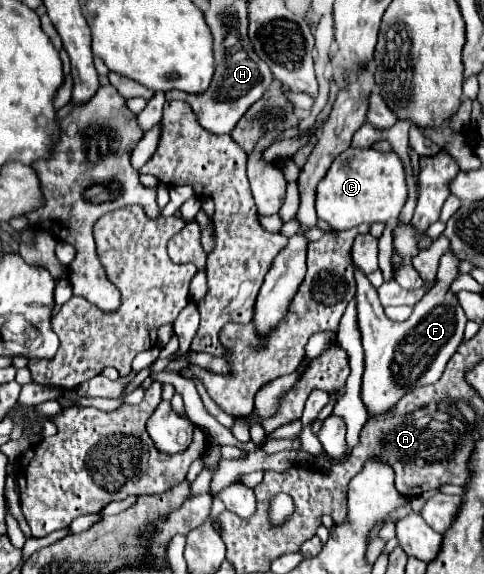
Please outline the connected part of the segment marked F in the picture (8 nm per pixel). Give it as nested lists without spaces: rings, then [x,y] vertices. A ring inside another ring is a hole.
[[[448,250],[440,258],[436,284],[414,306],[412,316],[406,322],[392,322],[386,318],[376,288],[360,270],[356,270],[358,324],[366,354],[366,370],[362,376],[360,398],[370,418],[380,418],[390,414],[390,410],[396,406],[396,402],[402,396],[406,396],[406,392],[424,384],[438,382],[450,356],[460,346],[468,318],[462,306],[458,304],[456,294],[450,290],[452,282],[458,278],[458,266],[460,266],[460,258],[452,250]]]

